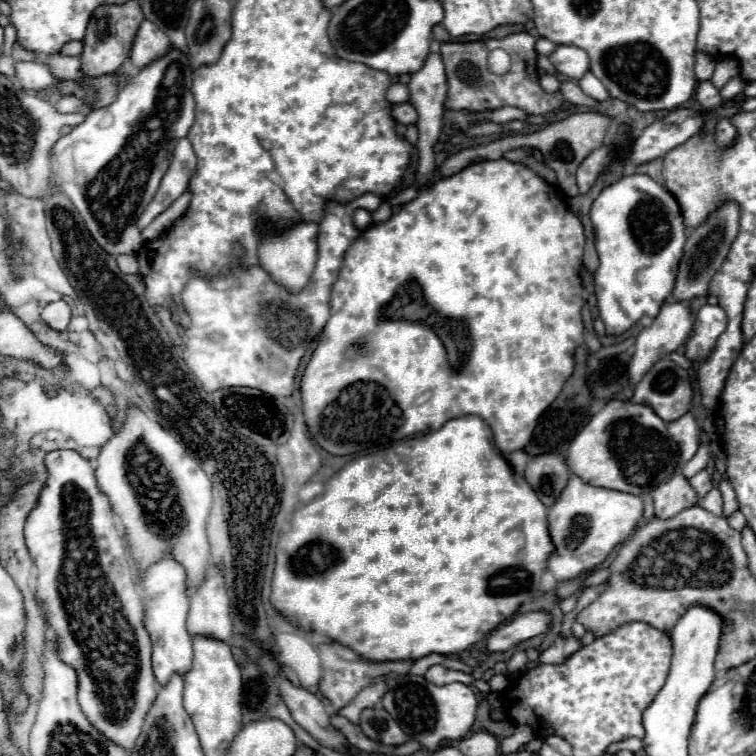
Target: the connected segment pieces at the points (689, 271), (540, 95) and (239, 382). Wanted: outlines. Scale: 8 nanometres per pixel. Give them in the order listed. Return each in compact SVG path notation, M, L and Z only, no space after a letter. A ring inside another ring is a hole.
M725 204L717 212L713 212L699 228L689 232L689 238L685 242L685 256L679 262L679 272L675 280L675 290L673 290L673 300L677 302L689 302L693 298L707 296L709 280L713 274L721 268L731 242L735 240L739 230L739 206L737 204Z
M527 32L511 34L501 40L481 40L481 42L467 42L467 44L445 42L441 44L441 58L445 64L447 84L449 84L445 108L451 110L467 108L467 110L481 112L481 110L497 110L503 106L517 106L527 114L547 114L557 110L565 102L559 90L549 94L541 88L539 74L537 74L535 38ZM495 48L503 48L511 56L511 68L503 76L497 76L487 68L487 56ZM461 78L465 78L465 82Z
M363 194L357 200L347 202L345 206L335 202L329 202L325 206L325 216L319 224L319 258L317 258L311 282L299 294L291 294L279 284L275 284L261 266L249 268L245 272L235 270L215 278L193 276L187 282L181 300L187 314L191 316L191 326L183 334L183 340L185 340L183 360L199 378L199 382L203 384L203 390L215 392L219 388L247 386L247 388L263 390L263 394L271 394L273 398L291 396L297 364L305 352L305 342L309 342L309 338L315 338L327 324L331 286L335 284L335 278L339 278L339 270L341 270L341 262L343 262L343 254L347 246L359 236L359 230L353 226L353 212L357 208L365 208L373 212L379 208L379 204L381 204L381 198L377 198L375 194Z

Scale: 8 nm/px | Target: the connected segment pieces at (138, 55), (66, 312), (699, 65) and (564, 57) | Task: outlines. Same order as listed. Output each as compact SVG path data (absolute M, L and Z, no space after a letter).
M143 20L137 34L135 34L135 42L131 46L131 64L137 68L147 66L149 62L153 62L155 58L163 56L165 52L169 52L171 40L167 38L167 34L163 34L163 30L159 30L159 26L155 26L153 22Z
M57 300L57 302L51 302L43 308L41 312L41 318L53 328L53 330L65 330L69 326L69 320L71 320L71 308L65 300Z
M697 52L695 56L695 76L699 80L709 80L711 74L713 74L713 68L715 68L715 60L703 52Z
M557 46L557 50L549 56L549 60L557 68L557 72L573 80L579 80L589 70L587 52L575 46Z

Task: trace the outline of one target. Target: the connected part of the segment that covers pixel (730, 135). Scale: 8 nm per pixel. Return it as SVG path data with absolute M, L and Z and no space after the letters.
M723 118L723 120L719 120L717 126L715 126L715 136L717 136L717 142L719 142L721 146L727 146L727 144L731 144L731 142L735 140L737 130L731 126L729 120Z

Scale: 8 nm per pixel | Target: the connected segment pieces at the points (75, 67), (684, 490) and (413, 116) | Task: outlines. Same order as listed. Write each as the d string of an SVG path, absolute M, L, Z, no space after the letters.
M51 54L51 56L45 58L45 64L51 70L51 74L55 74L61 80L79 80L79 78L83 78L81 62L77 58Z
M673 474L667 482L663 482L663 486L657 486L651 494L655 500L657 518L671 518L681 510L695 506L697 502L697 494L683 474Z
M409 102L395 104L395 106L393 106L393 118L395 118L399 124L415 124L415 122L417 122L417 110L415 110Z

